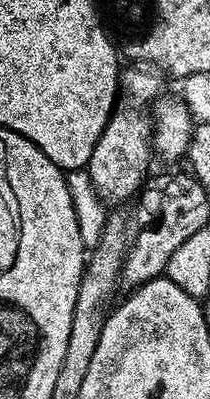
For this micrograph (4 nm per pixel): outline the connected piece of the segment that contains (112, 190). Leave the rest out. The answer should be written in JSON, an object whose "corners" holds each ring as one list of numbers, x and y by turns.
{"corners":[[146,66,130,67,134,68,128,69,127,72,125,69,121,73,120,99,84,169,90,176,96,194,107,206,122,206,125,200,131,201,137,197,151,171,150,148,152,149,154,144,155,121,152,119,152,108,149,108,149,104,153,105,159,99,157,96,162,92,163,77]]}

